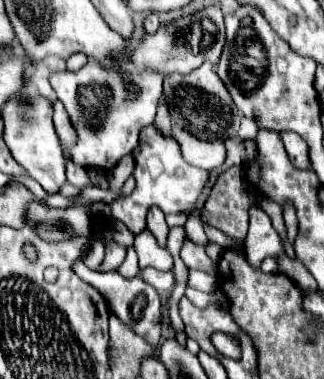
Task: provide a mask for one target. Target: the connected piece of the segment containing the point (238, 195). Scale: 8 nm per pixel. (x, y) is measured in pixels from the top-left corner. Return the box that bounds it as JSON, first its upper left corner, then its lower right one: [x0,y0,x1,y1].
[205,167,249,239]

